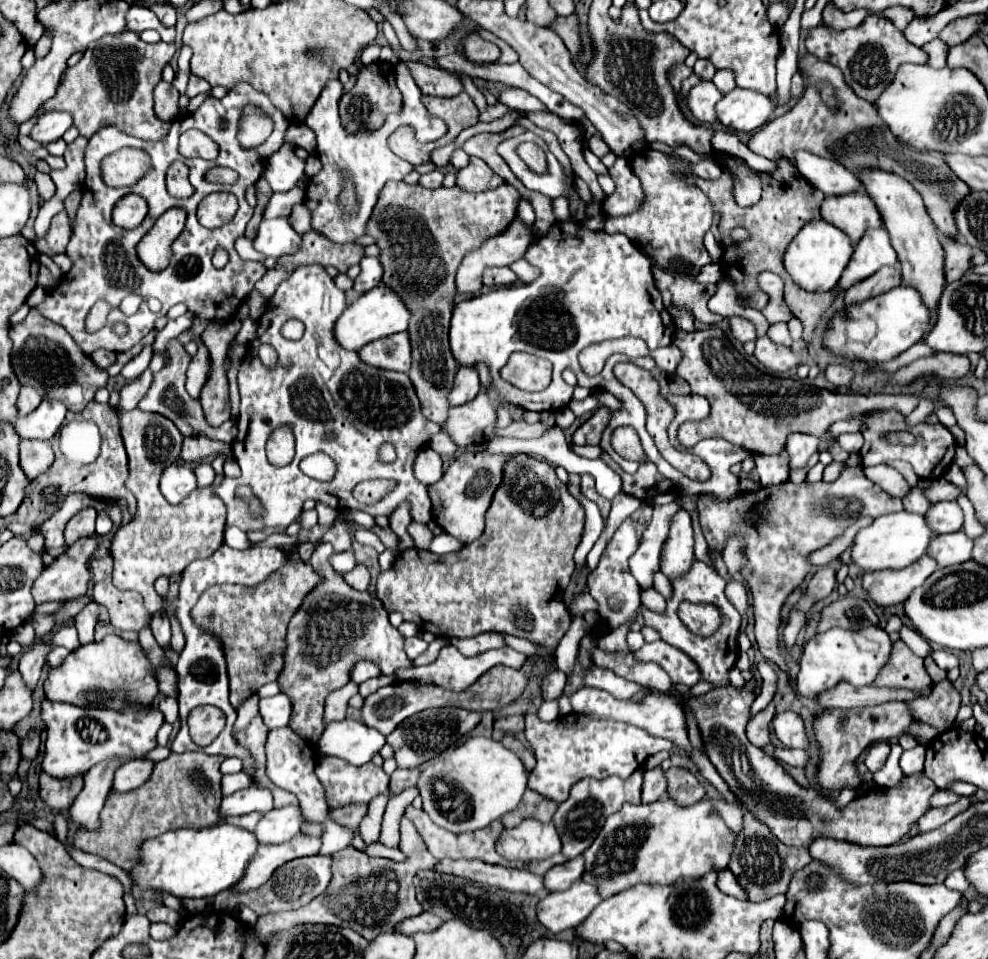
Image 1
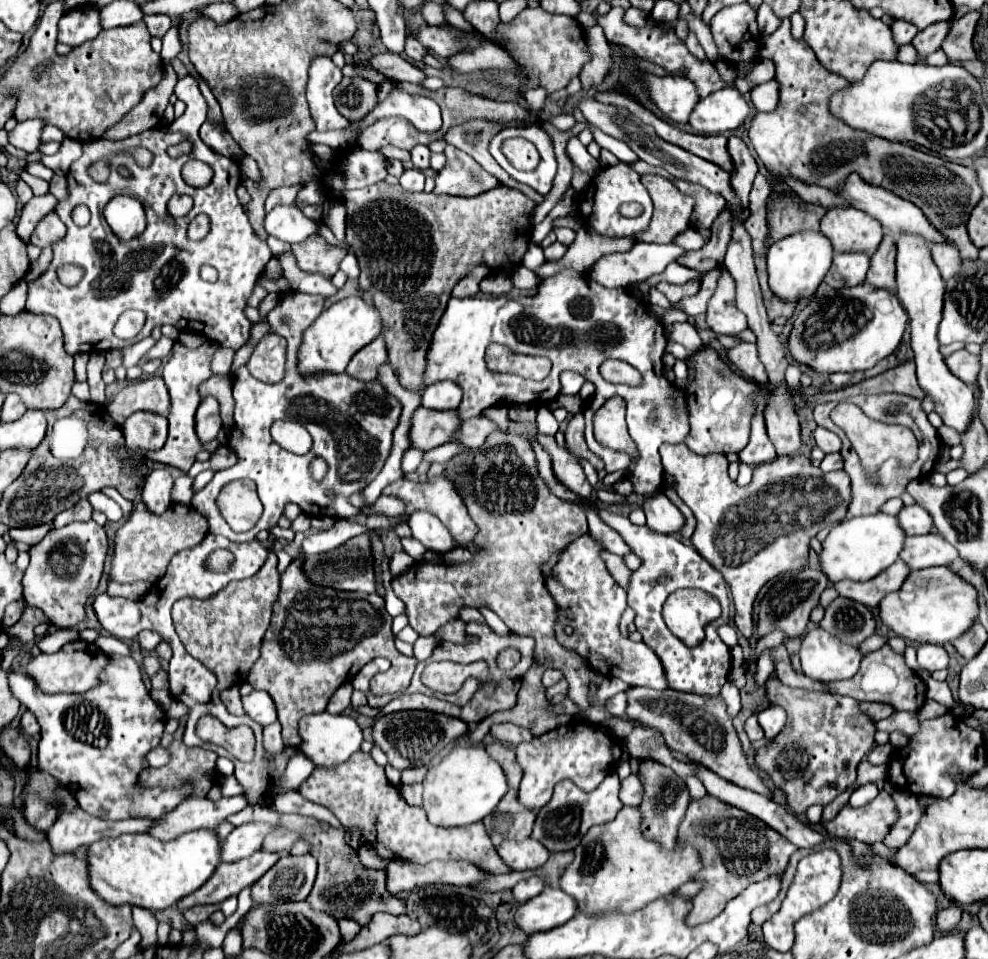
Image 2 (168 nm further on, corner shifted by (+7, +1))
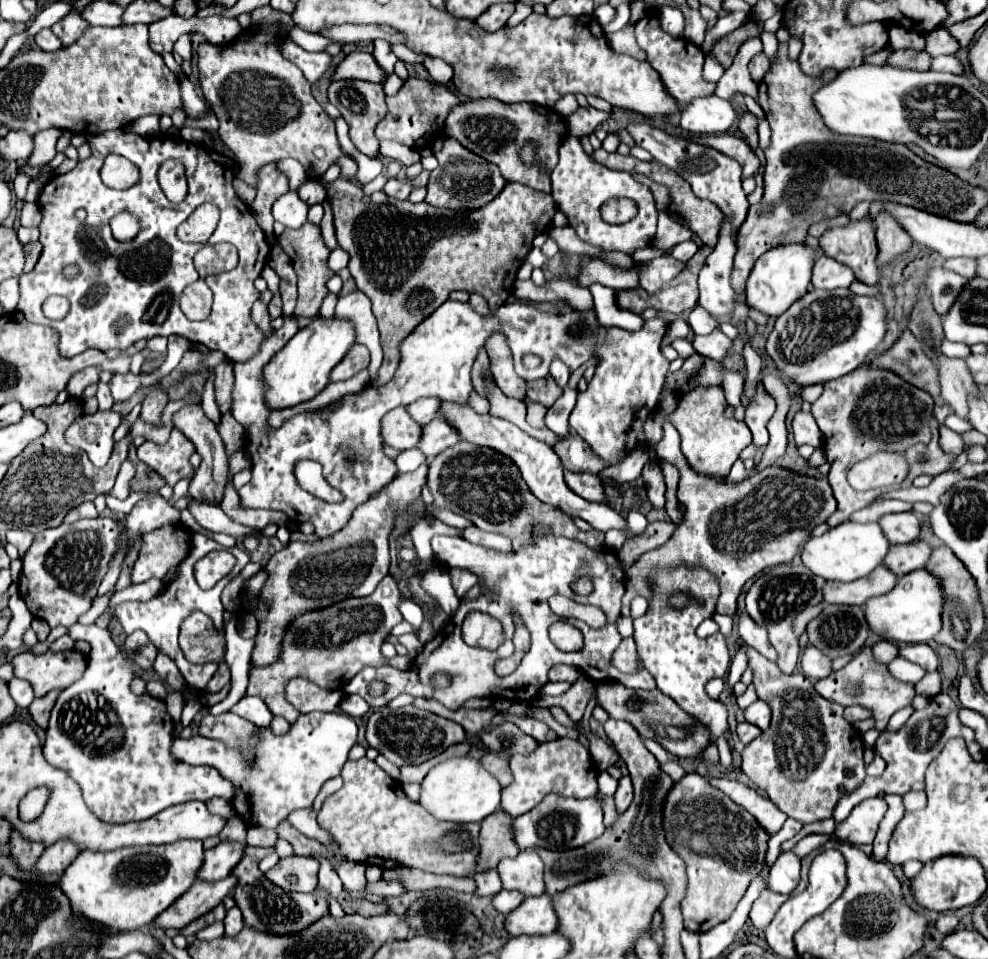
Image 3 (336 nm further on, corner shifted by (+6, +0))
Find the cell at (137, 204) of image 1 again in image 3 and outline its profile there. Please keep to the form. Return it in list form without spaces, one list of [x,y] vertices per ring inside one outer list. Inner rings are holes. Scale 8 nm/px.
[[[119,213],[111,221],[111,229],[113,229],[113,237],[117,241],[129,241],[131,237],[135,237],[135,233],[139,233],[139,223],[137,223],[137,219],[133,215]]]

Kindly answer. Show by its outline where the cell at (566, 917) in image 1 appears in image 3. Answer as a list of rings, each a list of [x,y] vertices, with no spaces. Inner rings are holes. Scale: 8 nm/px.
[[[549,895],[527,897],[505,917],[505,931],[515,935],[551,935],[557,929],[557,917]]]

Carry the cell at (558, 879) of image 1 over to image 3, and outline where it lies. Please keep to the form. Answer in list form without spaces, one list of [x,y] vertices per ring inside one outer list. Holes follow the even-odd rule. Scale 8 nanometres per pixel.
[[[503,889],[501,893],[497,893],[493,897],[493,909],[499,911],[499,913],[503,913],[503,915],[507,915],[513,909],[517,909],[521,905],[521,901],[523,901],[521,893],[517,893],[517,891],[505,891]]]

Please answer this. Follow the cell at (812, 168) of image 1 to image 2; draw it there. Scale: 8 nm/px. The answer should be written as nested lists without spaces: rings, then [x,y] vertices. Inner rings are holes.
[[[850,174],[850,176],[844,180],[842,188],[836,190],[836,196],[840,196],[842,200],[846,200],[850,206],[866,212],[868,216],[876,218],[876,220],[882,224],[882,228],[884,228],[886,234],[898,236],[900,232],[916,232],[916,234],[924,236],[924,238],[930,240],[930,242],[944,242],[944,240],[946,240],[942,234],[938,234],[938,230],[926,220],[926,216],[924,216],[914,204],[910,204],[908,200],[902,200],[900,196],[896,196],[894,192],[890,192],[890,190],[886,190],[886,188],[878,188],[878,186],[872,186],[872,184],[864,184],[864,180],[862,180],[858,174]]]

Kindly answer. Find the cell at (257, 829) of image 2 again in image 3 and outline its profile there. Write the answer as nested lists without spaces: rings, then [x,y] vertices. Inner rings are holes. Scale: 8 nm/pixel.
[[[219,843],[213,849],[205,851],[203,865],[199,867],[199,881],[219,881],[227,877],[243,855],[245,843]]]

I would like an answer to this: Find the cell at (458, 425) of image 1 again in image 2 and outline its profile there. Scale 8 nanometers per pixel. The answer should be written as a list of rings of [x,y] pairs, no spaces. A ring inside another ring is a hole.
[[[418,408],[412,418],[410,430],[412,446],[420,450],[432,450],[436,446],[442,446],[458,434],[460,424],[462,418],[458,416],[458,410],[434,412],[430,408]]]

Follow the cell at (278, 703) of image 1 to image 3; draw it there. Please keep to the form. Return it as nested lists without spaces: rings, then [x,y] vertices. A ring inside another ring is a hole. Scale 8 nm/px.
[[[243,697],[229,711],[247,719],[247,721],[251,721],[257,727],[269,727],[269,723],[273,719],[271,711],[267,709],[267,705],[259,697]]]

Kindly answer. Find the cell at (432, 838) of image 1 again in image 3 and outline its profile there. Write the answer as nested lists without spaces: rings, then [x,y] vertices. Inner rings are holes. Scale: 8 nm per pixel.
[[[363,757],[357,761],[347,761],[343,771],[343,789],[331,795],[317,821],[337,845],[337,853],[321,845],[315,839],[301,835],[287,821],[277,825],[277,835],[293,845],[295,855],[301,857],[325,857],[337,871],[343,861],[377,865],[381,869],[395,867],[417,867],[421,871],[455,875],[455,877],[473,877],[475,875],[475,895],[493,897],[501,891],[501,881],[495,869],[475,873],[475,863],[479,855],[479,825],[477,823],[447,823],[435,821],[419,803],[407,799],[401,789],[401,783],[391,779],[375,761]]]

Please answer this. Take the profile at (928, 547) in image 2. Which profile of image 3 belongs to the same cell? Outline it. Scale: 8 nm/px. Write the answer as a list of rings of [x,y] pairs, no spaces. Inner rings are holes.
[[[925,541],[907,543],[907,545],[891,545],[887,557],[883,559],[883,565],[887,569],[893,569],[895,575],[903,577],[905,573],[923,569],[929,557],[931,557],[931,547]]]

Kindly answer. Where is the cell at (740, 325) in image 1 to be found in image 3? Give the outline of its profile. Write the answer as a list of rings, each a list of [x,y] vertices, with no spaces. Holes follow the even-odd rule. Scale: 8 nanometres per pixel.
[[[725,215],[719,229],[719,241],[699,271],[699,305],[713,317],[725,317],[733,311],[735,293],[731,289],[731,269],[735,251],[735,241],[731,241],[731,221],[727,221]]]

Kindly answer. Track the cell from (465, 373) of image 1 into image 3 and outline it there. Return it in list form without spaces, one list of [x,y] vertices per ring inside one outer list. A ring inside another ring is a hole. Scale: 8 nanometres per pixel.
[[[425,397],[411,405],[407,405],[407,413],[413,417],[413,421],[427,425],[431,419],[439,415],[439,399],[437,397]]]

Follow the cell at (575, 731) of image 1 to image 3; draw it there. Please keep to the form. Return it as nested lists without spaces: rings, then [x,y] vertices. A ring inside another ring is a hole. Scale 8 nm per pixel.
[[[555,739],[541,743],[531,755],[513,755],[509,759],[513,783],[501,791],[501,809],[511,817],[531,811],[545,795],[555,793],[563,797],[585,799],[597,793],[597,769],[593,767],[589,751],[573,739]]]

